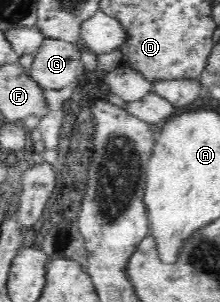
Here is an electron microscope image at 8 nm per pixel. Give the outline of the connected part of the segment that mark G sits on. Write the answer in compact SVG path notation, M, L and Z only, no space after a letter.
M45 39L34 53L27 73L40 88L60 90L70 86L84 72L81 57L74 43Z

